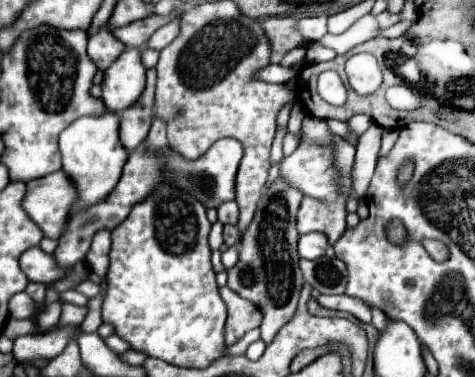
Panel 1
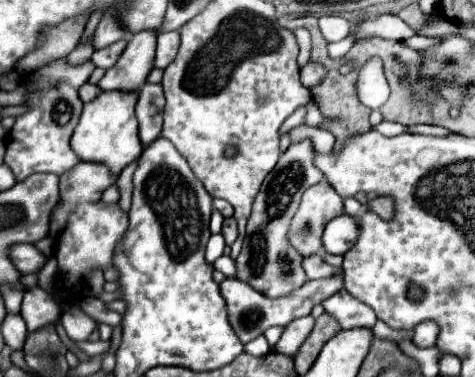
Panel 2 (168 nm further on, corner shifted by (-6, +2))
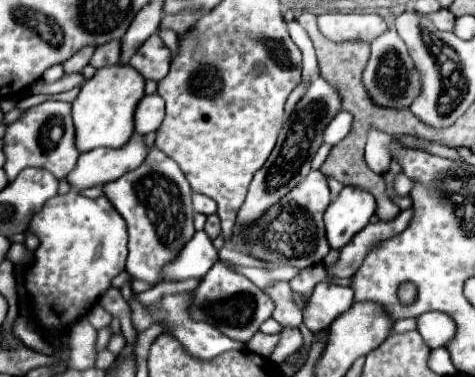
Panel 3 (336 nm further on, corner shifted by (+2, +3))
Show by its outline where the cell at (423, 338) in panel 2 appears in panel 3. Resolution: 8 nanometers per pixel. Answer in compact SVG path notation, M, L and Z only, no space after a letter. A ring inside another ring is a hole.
M428 312L428 314L420 314L416 318L416 324L418 324L418 332L424 340L426 346L430 348L438 348L438 346L444 346L452 336L454 336L454 322L450 316L442 314L442 312Z

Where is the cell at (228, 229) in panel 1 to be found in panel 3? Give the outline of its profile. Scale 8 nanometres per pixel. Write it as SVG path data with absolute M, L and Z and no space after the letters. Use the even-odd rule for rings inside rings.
M212 214L212 216L208 216L204 232L206 232L206 234L212 238L212 240L220 236L220 218L218 218L218 214Z

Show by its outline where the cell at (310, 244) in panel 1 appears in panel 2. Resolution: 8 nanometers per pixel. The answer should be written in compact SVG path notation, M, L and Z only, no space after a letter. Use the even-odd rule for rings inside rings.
M342 213L340 217L334 217L324 229L324 235L322 235L324 251L334 255L344 255L356 243L358 235L360 235L358 217Z

